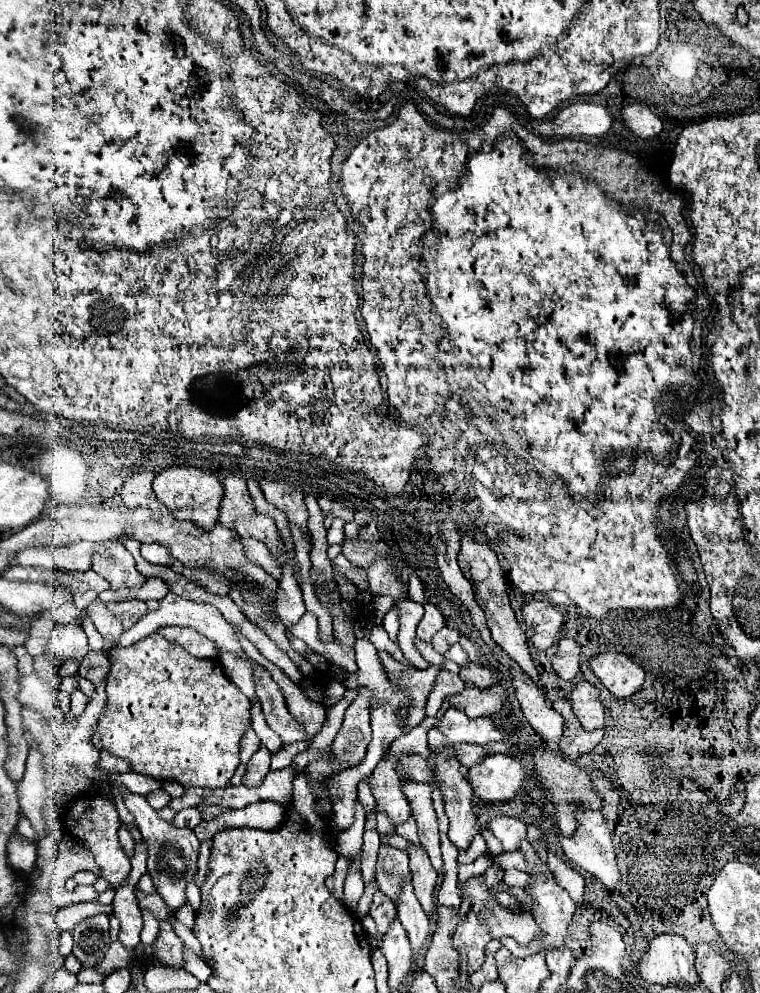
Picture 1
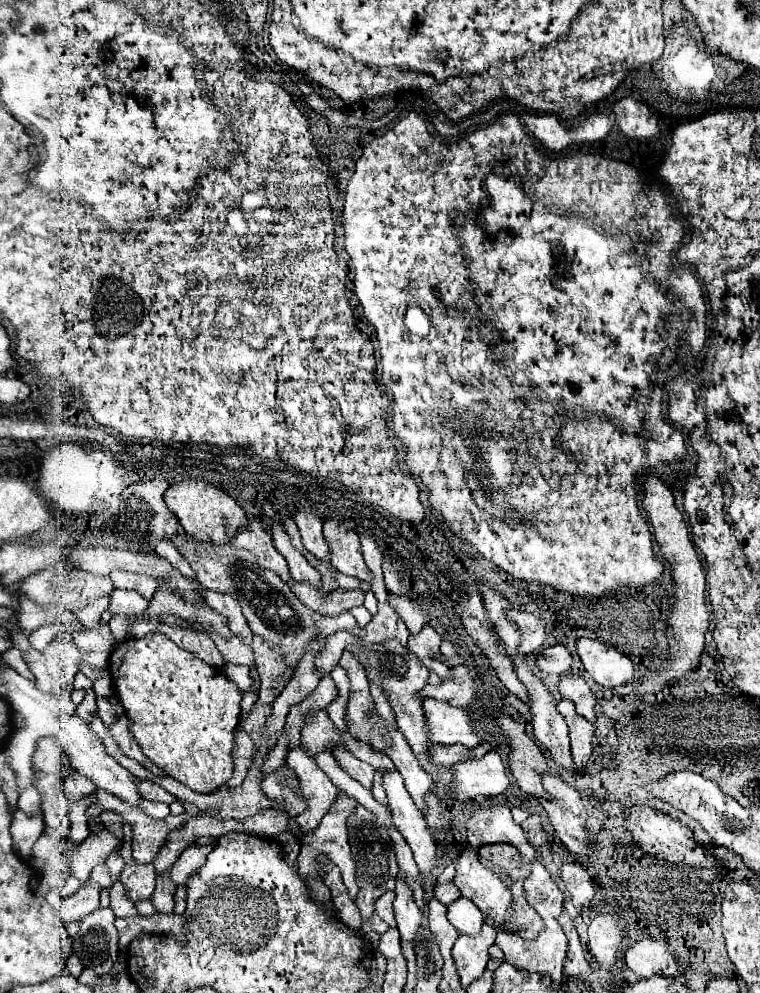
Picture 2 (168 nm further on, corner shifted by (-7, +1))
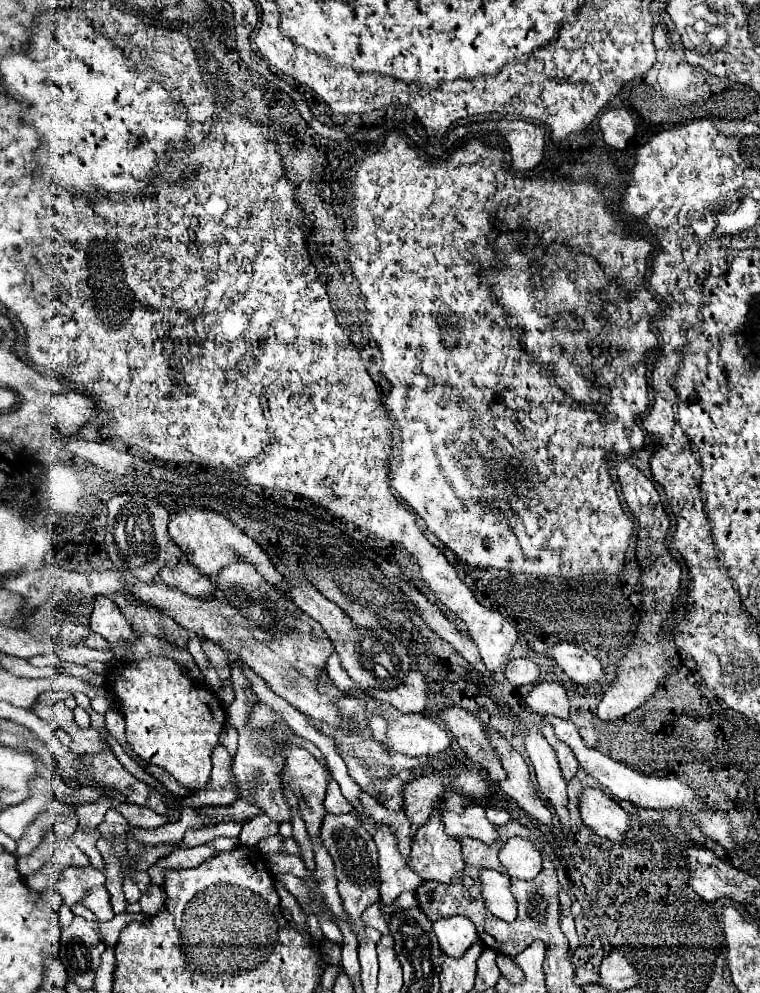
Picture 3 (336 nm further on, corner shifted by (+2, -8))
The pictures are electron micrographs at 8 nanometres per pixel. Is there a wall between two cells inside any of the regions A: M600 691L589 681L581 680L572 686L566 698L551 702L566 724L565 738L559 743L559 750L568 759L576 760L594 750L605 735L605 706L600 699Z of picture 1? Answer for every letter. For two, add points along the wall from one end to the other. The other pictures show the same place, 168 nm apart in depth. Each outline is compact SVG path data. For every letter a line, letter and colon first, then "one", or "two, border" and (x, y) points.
A: two, border (566, 698), (569, 700), (578, 721), (583, 726), (587, 729), (604, 728)

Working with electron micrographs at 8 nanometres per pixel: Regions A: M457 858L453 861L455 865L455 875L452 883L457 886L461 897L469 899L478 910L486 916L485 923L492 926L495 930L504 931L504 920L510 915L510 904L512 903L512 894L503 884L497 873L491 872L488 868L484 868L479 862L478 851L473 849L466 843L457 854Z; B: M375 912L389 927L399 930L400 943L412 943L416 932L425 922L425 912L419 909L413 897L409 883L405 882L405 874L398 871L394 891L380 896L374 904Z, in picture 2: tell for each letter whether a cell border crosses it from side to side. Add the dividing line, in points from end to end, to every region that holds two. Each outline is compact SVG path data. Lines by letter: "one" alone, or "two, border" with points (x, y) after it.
A: one
B: two, border (394, 890), (392, 907), (396, 926)

